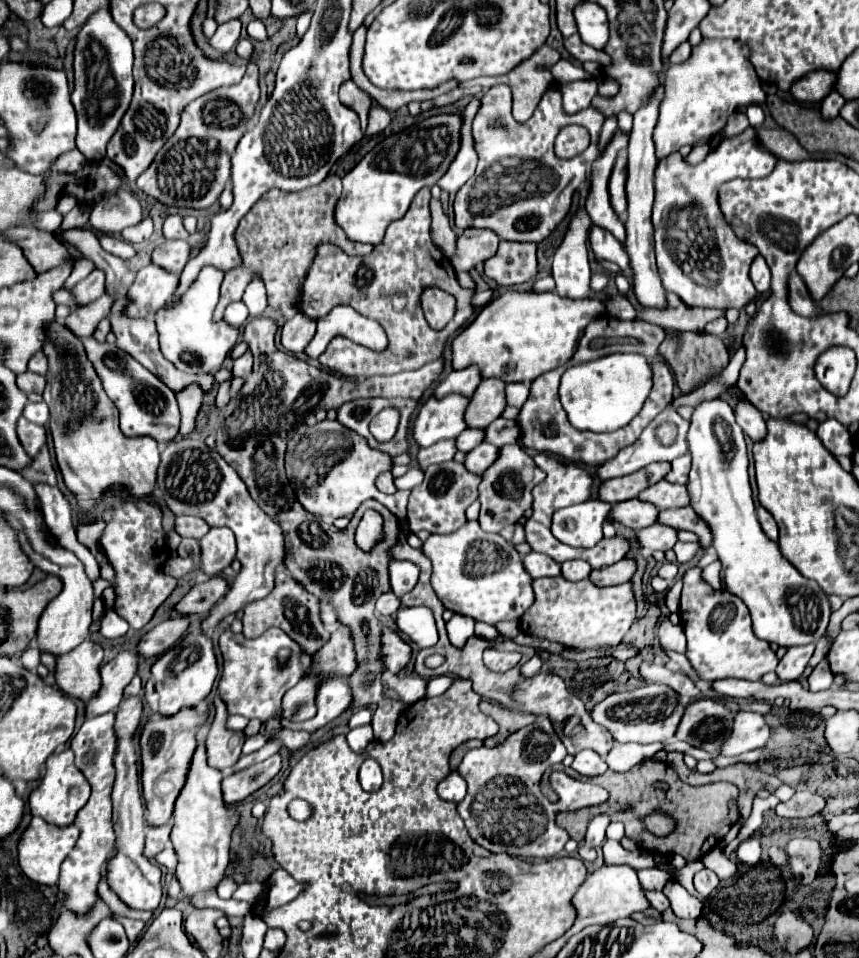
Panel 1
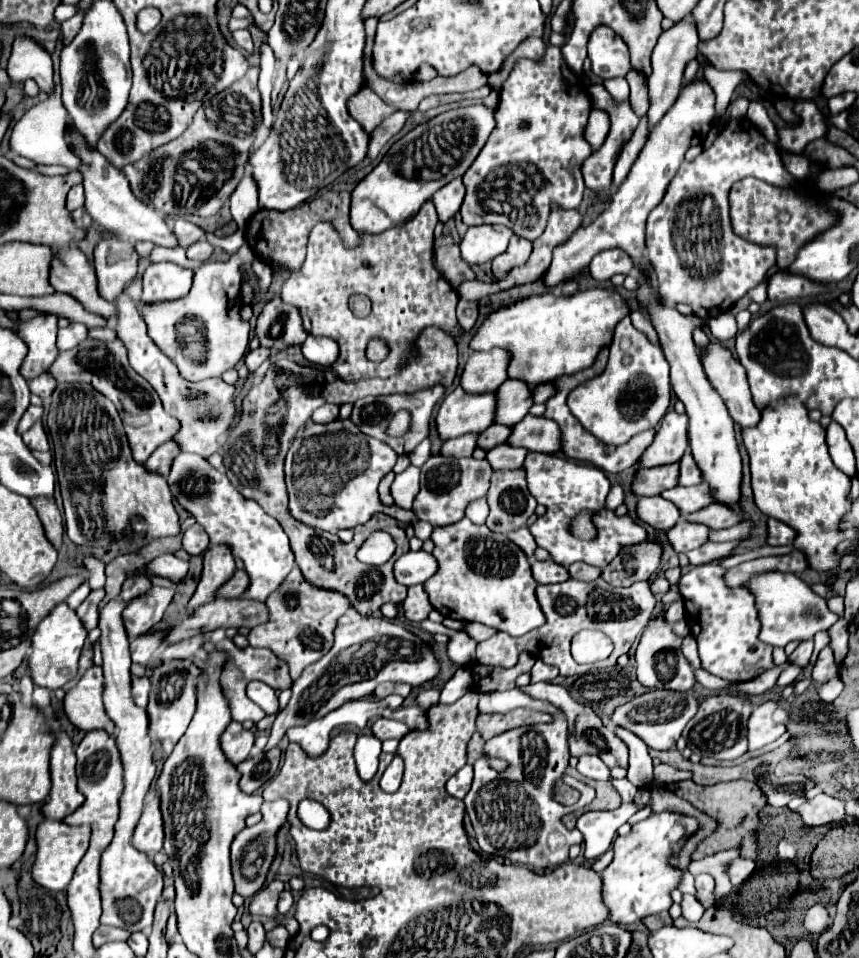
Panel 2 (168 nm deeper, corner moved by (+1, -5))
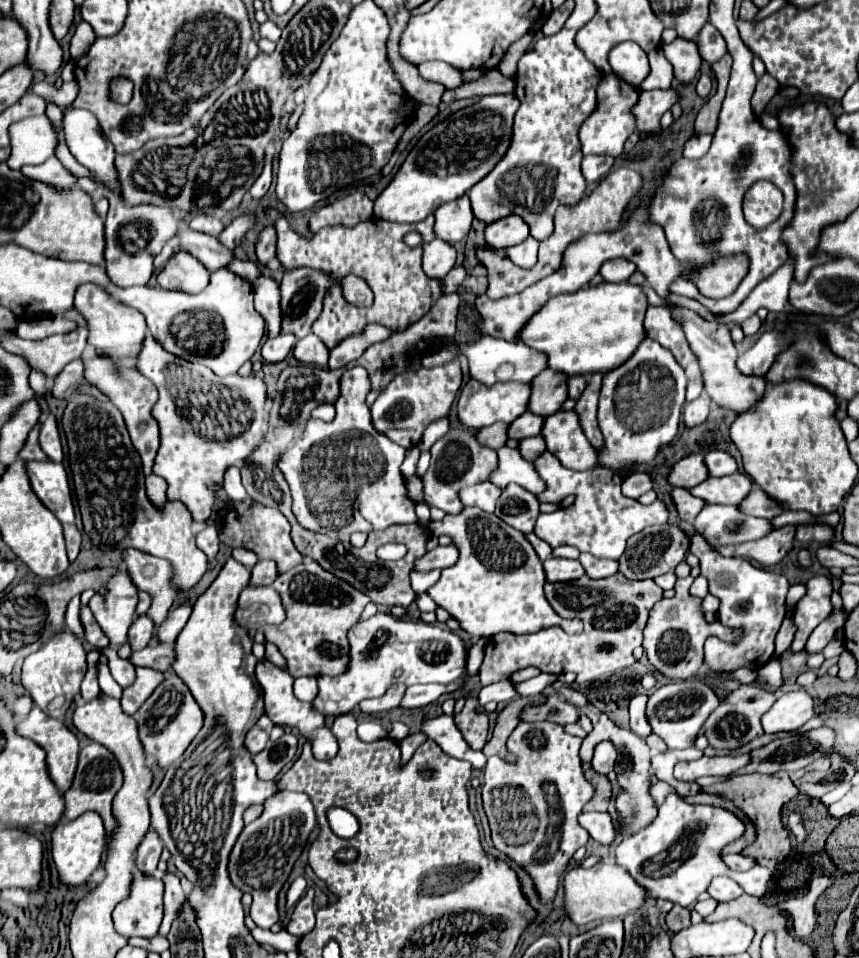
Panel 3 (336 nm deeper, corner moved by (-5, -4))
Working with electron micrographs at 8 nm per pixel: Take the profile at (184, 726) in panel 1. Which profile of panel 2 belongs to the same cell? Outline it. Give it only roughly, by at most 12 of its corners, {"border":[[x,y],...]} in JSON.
{"border":[[149,798],[133,834],[133,846],[143,854],[163,848],[161,810]]}

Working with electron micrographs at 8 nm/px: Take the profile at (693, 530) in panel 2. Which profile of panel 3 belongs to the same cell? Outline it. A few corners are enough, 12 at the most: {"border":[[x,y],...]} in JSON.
{"border":[[705,505],[693,527],[713,547],[759,539],[771,521]]}

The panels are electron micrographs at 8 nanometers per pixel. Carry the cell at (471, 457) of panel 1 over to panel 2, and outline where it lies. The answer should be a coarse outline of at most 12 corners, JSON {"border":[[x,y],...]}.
{"border":[[499,444],[487,452],[495,470],[521,468],[525,448]]}

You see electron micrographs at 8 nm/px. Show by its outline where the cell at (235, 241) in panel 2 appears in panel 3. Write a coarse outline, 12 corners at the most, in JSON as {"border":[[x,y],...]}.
{"border":[[267,277],[253,279],[255,309],[267,323],[267,337],[281,329],[279,285]]}

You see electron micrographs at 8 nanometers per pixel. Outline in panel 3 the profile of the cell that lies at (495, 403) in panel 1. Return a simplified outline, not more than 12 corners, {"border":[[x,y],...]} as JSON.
{"border":[[541,371],[527,411],[543,417],[567,399],[567,375]]}

